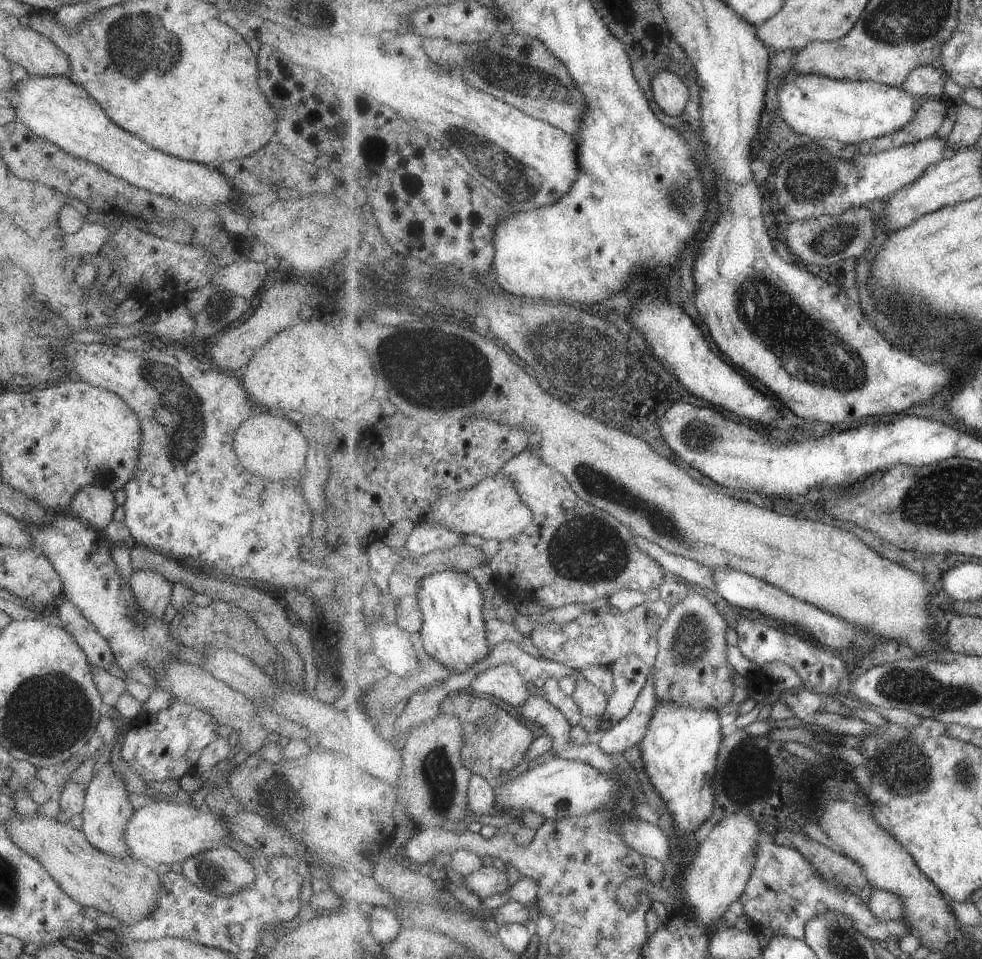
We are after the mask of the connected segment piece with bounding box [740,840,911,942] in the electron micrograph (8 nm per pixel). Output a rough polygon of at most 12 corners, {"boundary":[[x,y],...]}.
{"boundary":[[758,840],[740,898],[772,936],[805,939],[829,910],[885,942],[911,934],[817,874],[799,850]]}

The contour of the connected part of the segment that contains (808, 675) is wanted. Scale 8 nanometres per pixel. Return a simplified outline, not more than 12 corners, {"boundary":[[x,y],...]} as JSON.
{"boundary":[[741,620],[738,648],[781,660],[813,692],[839,692],[849,662],[816,639]]}

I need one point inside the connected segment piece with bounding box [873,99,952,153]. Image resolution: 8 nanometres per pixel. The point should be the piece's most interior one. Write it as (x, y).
(930, 116)

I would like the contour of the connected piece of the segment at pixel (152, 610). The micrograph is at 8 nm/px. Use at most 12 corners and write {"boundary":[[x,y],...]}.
{"boundary":[[134,570],[129,588],[145,616],[162,618],[172,586],[159,572]]}

